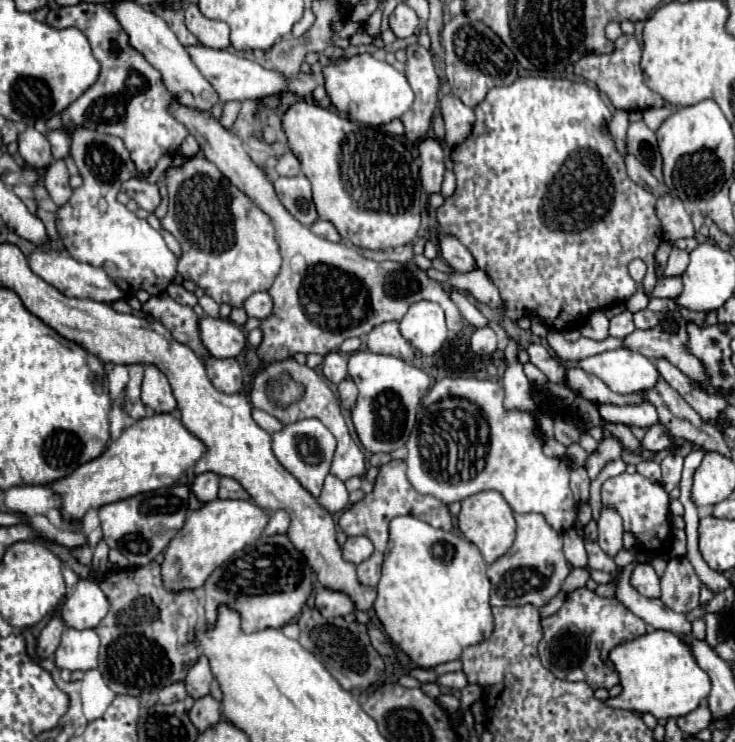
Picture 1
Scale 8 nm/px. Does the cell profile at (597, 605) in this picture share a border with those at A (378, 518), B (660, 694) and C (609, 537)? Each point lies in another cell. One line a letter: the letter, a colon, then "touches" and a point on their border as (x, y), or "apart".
A: apart
B: touches (615, 646)
C: apart

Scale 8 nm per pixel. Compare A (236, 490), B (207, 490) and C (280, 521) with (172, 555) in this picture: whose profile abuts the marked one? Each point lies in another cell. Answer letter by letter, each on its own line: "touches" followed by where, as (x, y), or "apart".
A: touches (234, 499)
B: touches (209, 501)
C: touches (265, 524)

